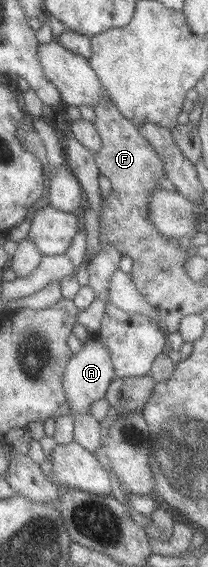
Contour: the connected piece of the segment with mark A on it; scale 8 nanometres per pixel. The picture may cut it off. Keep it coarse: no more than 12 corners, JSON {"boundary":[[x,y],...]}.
{"boundary":[[96,334],[66,366],[71,413],[90,413],[116,369]]}

